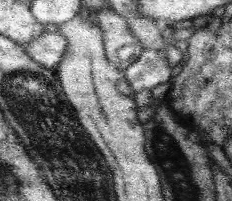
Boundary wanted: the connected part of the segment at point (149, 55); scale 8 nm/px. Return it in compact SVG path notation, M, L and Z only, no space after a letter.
M144 49L124 73L127 75L129 86L137 93L169 82L172 69L167 62L167 56L157 50Z

